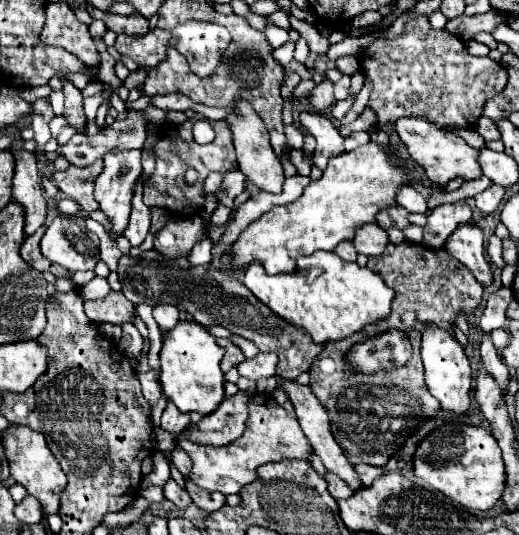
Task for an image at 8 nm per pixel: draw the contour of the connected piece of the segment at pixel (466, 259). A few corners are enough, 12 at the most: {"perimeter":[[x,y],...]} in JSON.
{"perimeter":[[462,224],[446,250],[484,288],[494,282],[482,230]]}

